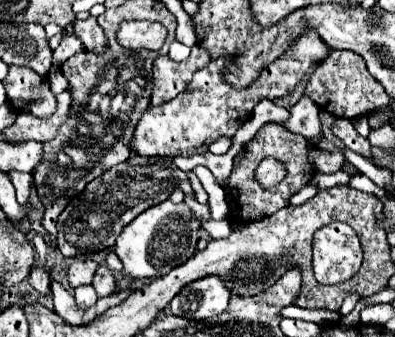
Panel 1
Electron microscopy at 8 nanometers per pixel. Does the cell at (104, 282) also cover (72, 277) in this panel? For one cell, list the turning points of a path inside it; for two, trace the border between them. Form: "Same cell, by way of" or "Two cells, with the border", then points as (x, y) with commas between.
Two cells, with the border (91, 284), (98, 264)

